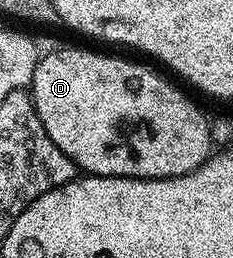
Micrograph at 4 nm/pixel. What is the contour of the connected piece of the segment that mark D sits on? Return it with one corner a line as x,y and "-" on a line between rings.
56,49
53,53
45,52
34,68
30,92
38,119
42,119
42,127
46,127
46,135
50,135
56,146
75,163
77,170
85,174
94,177
181,177
194,171
203,161
213,156
214,144
209,118
204,118
203,111
182,90
175,89
166,78
159,77
154,70
147,69
136,61
127,61
124,57
111,57
108,53
95,53
92,49

